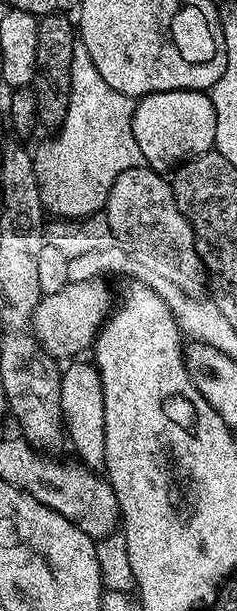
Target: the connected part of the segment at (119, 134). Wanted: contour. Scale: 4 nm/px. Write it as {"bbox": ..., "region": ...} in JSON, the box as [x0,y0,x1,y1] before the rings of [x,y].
{"bbox":[34,43,144,219],"region":[[[79,43],[75,47],[75,70],[71,76],[71,102],[63,128],[34,154],[35,174],[44,210],[56,218],[84,219],[98,214],[107,204],[107,196],[117,179],[130,169],[144,164],[141,147],[133,139],[135,101],[113,91],[93,67],[89,51]]]}

